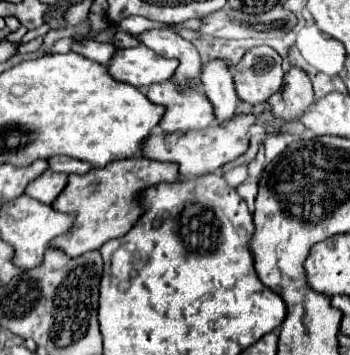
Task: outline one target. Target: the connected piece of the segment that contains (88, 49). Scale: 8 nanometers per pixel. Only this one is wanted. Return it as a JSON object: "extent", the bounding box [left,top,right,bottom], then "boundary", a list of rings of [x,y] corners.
{"extent":[72,40,118,64],"boundary":[[[88,40],[88,42],[78,42],[72,46],[74,52],[94,60],[94,62],[100,62],[100,64],[110,64],[114,52],[118,50],[114,44],[110,42],[96,42],[96,40]]]}

